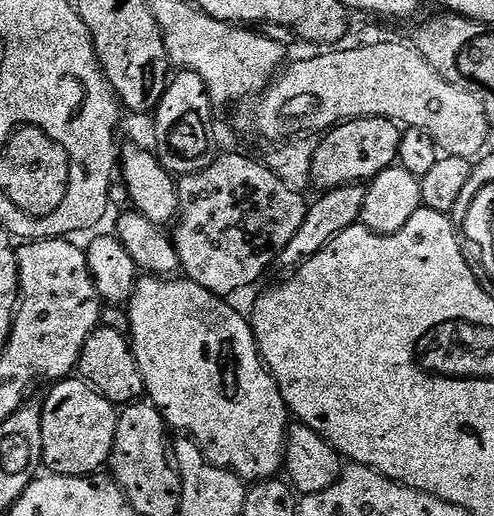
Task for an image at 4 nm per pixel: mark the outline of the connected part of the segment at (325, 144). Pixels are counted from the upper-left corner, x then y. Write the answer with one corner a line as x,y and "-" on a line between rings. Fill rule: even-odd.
358,117
352,121
340,121
334,129
328,129
320,136
323,138
318,138
311,168
311,185
319,191
326,191
369,183
378,173
398,162
402,134
403,129
388,117

